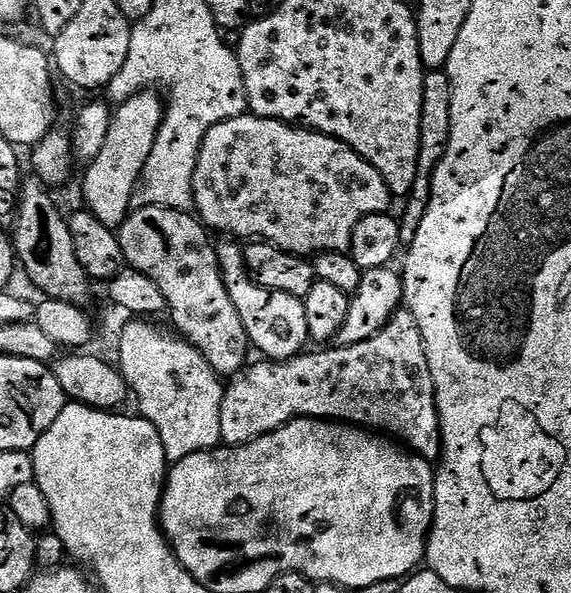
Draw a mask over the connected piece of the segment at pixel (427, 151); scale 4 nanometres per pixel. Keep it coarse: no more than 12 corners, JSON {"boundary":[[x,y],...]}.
{"boundary":[[427,72],[416,185],[400,215],[409,245],[424,221],[430,178],[452,133],[451,82]]}

